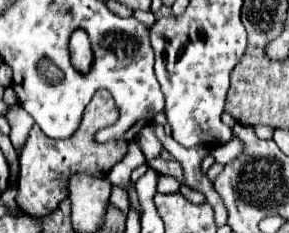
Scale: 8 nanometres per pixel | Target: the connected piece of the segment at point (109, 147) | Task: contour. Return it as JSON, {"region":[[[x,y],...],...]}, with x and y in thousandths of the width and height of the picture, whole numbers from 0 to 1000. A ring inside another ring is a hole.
{"region":[[[131,536],[104,554],[104,588],[66,657],[62,888],[125,931],[173,923],[215,854],[228,854],[228,785],[249,742],[311,742],[325,760],[367,760],[374,734],[408,700],[443,648],[443,614],[429,601],[339,614],[325,579],[249,579],[235,597],[194,605],[159,588]]]}

